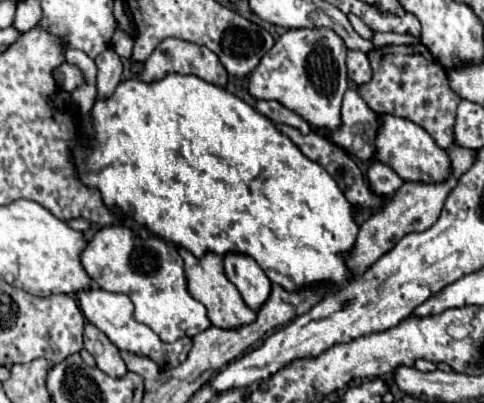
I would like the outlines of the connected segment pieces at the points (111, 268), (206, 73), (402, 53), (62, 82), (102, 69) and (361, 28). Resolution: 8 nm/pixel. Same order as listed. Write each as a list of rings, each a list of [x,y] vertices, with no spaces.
[[[106,225],[88,241],[80,261],[100,289],[128,295],[134,303],[134,319],[148,325],[166,343],[180,337],[194,337],[212,325],[206,317],[206,307],[186,289],[184,263],[176,245],[160,237],[144,241],[132,233],[124,243],[124,225]]]
[[[164,39],[144,61],[140,79],[150,83],[170,71],[196,75],[214,85],[226,85],[228,81],[228,73],[224,71],[224,67],[220,67],[220,61],[212,51],[208,51],[208,47],[194,45],[182,39]]]
[[[414,43],[372,49],[368,51],[368,61],[372,67],[372,79],[364,85],[358,85],[356,91],[372,111],[414,121],[430,133],[440,149],[454,145],[454,119],[460,97],[448,87],[444,67],[434,59],[426,45]]]
[[[62,63],[54,69],[54,79],[56,79],[56,85],[60,89],[66,89],[66,91],[74,91],[84,81],[82,73],[68,63]]]
[[[108,47],[94,61],[98,67],[98,97],[104,99],[104,95],[112,95],[114,87],[120,83],[122,59],[112,51],[112,47]]]
[[[348,15],[348,21],[352,23],[352,27],[354,27],[354,31],[360,35],[360,37],[364,37],[364,39],[372,39],[372,31],[368,29],[368,25],[364,25],[356,15]]]

